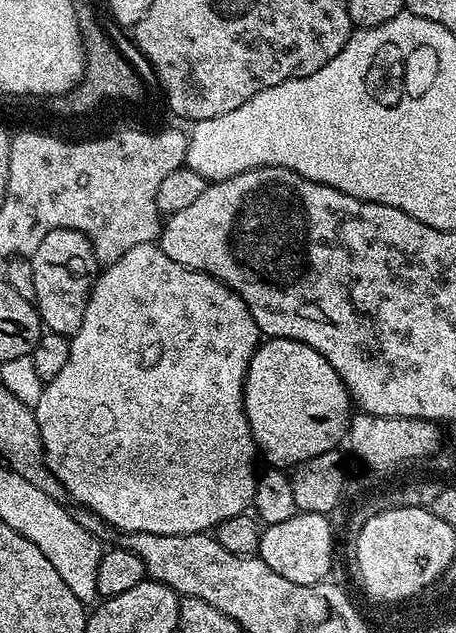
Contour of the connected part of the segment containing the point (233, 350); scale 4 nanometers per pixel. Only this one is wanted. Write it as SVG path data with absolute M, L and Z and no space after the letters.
M156 243L135 246L135 250L127 250L119 262L108 265L94 279L87 310L83 314L83 326L79 326L77 333L70 339L71 354L67 354L63 370L59 370L58 376L48 380L42 387L41 397L35 405L45 451L45 465L61 483L64 495L70 496L74 505L89 509L105 521L110 529L117 531L118 528L121 534L208 533L216 529L219 522L235 518L235 514L246 511L252 505L255 494L259 453L245 413L245 375L261 339L261 331L255 326L255 318L251 318L251 310L247 310L247 302L243 302L235 290L213 276L179 266L179 262L171 262L171 258L167 258L167 254L163 254Z

